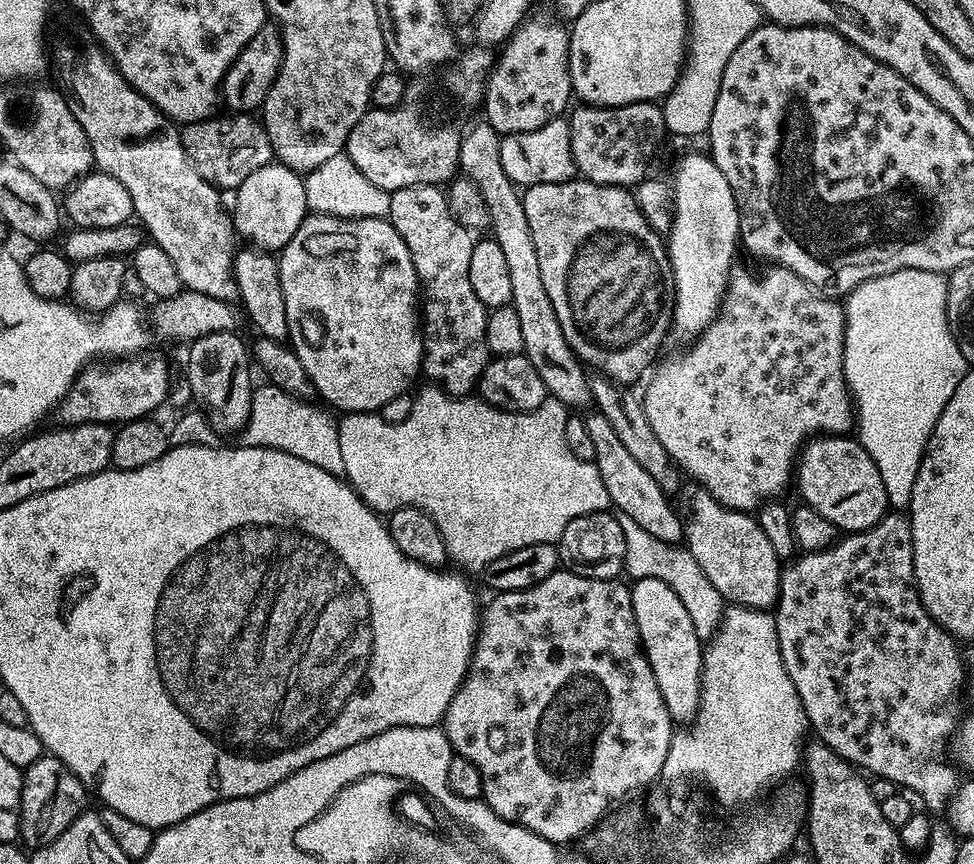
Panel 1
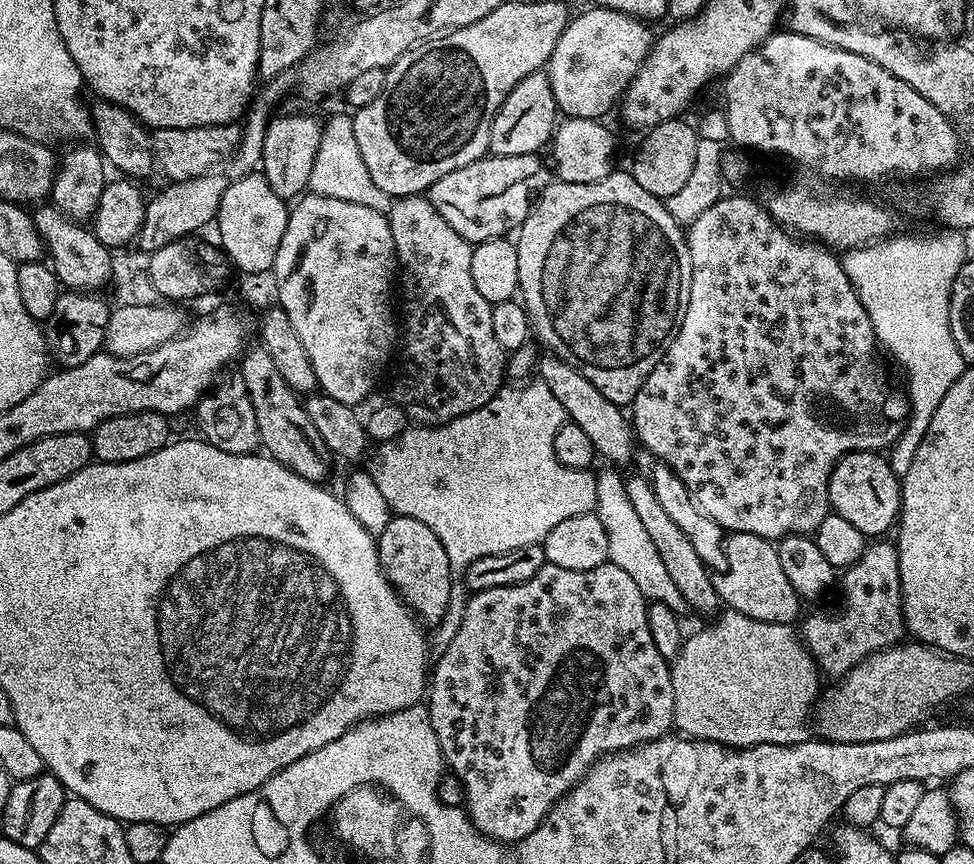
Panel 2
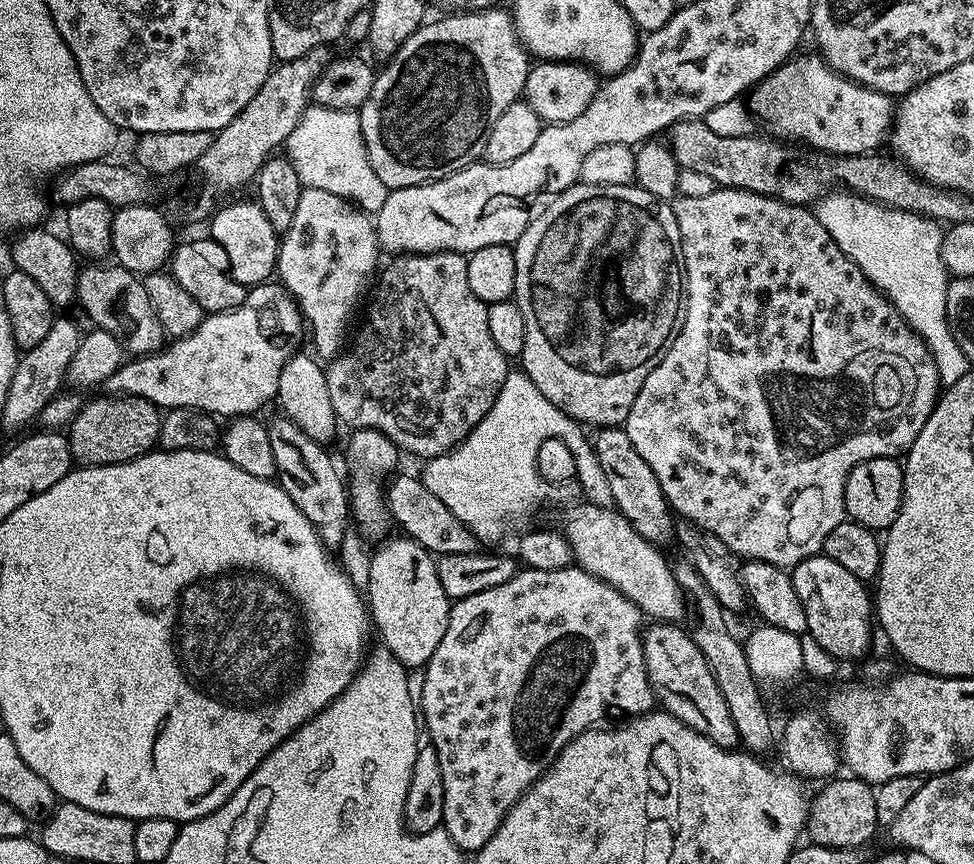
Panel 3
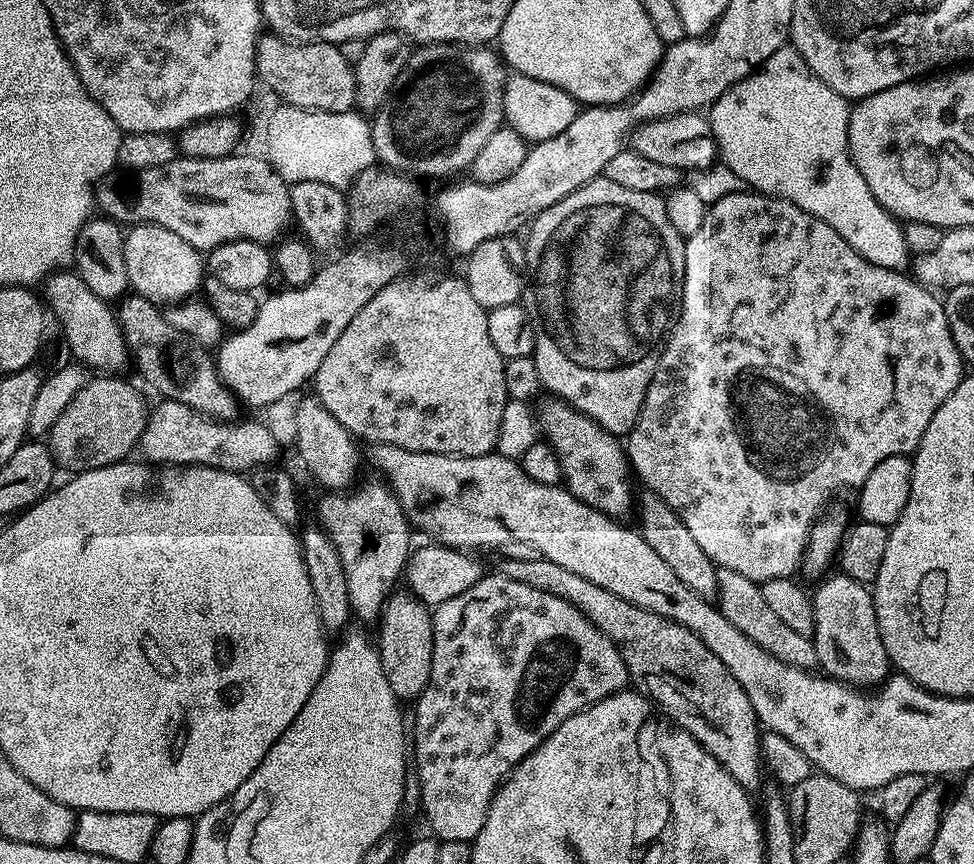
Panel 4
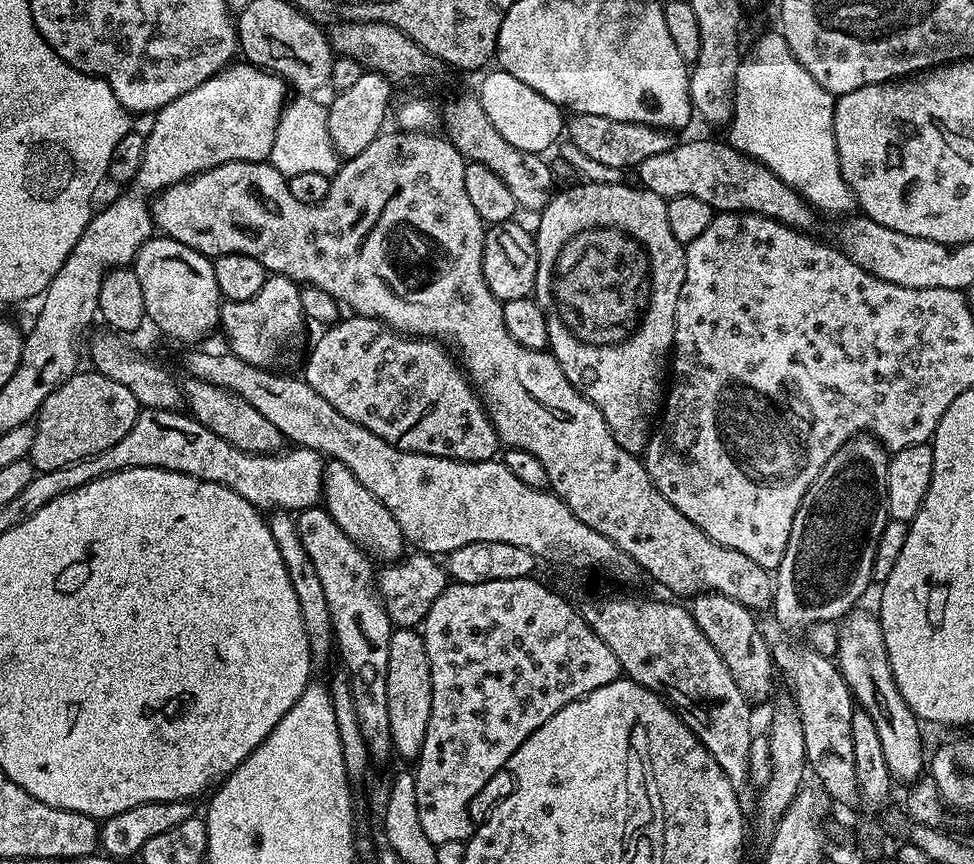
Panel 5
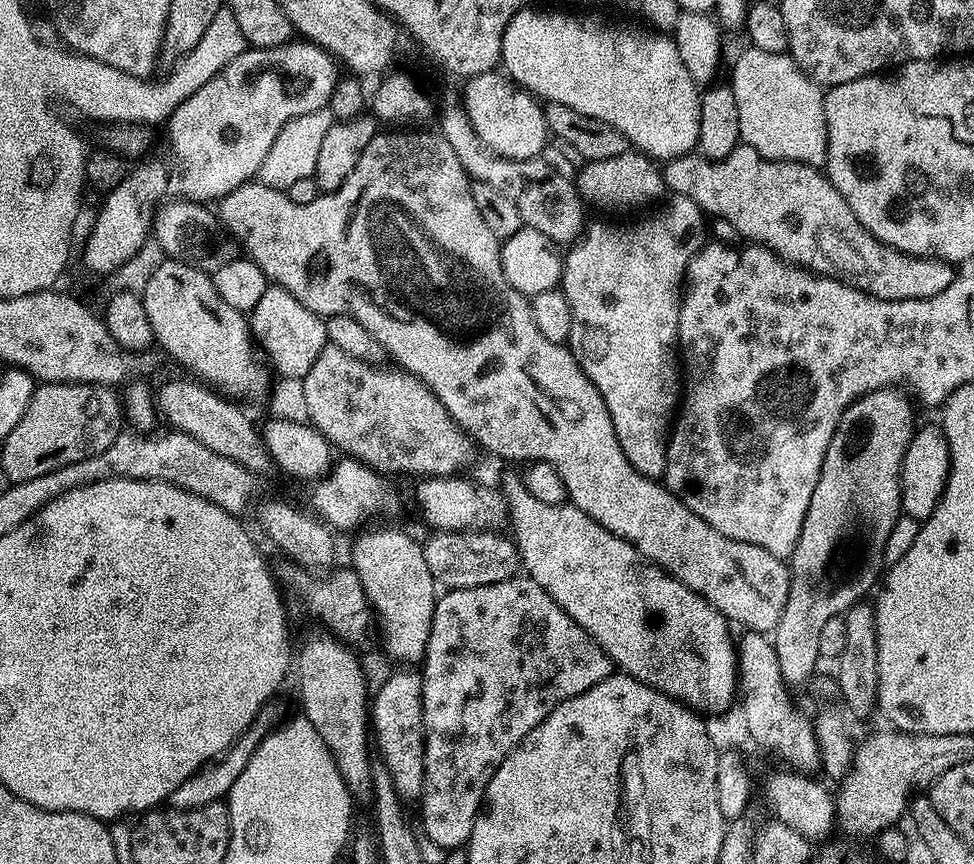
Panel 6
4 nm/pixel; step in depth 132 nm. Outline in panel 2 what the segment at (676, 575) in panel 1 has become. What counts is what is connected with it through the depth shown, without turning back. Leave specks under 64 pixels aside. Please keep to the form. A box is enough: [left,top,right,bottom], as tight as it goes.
[594,466,689,614]

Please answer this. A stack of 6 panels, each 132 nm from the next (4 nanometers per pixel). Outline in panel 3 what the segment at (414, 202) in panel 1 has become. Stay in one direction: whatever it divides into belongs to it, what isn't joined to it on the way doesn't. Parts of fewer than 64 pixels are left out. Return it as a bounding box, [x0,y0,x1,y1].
[326,252,510,458]

